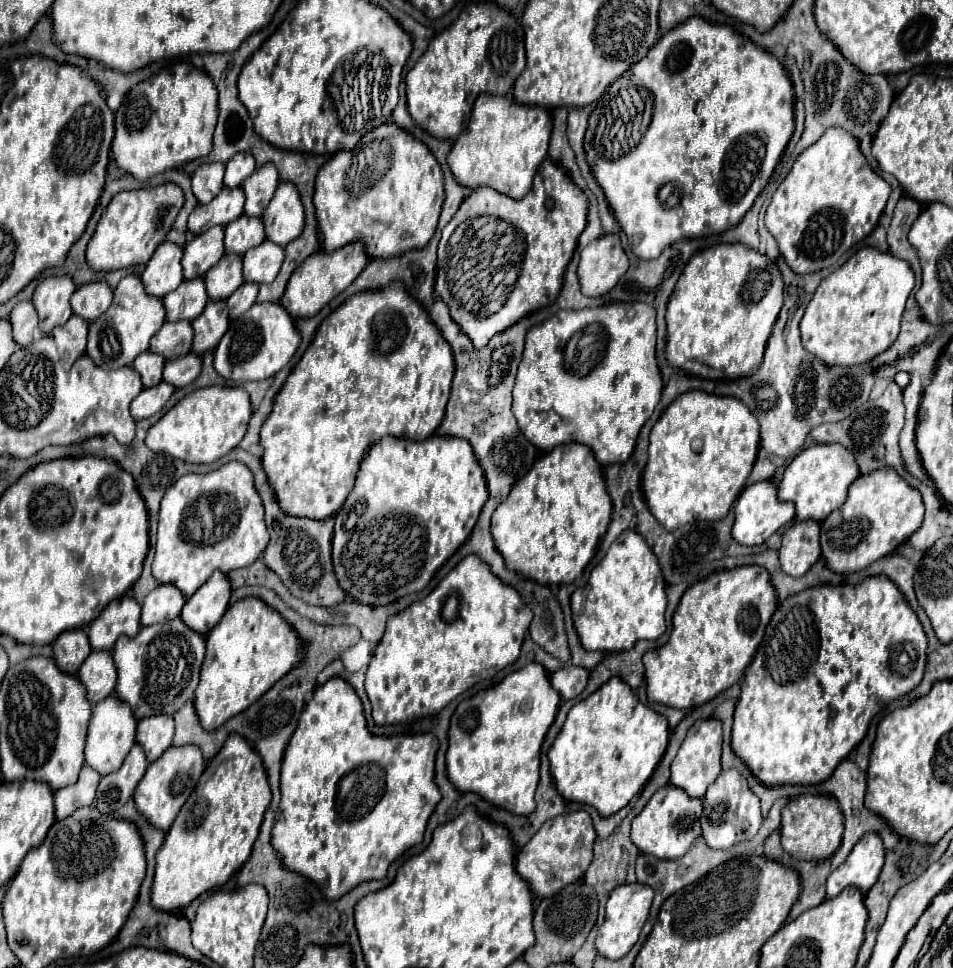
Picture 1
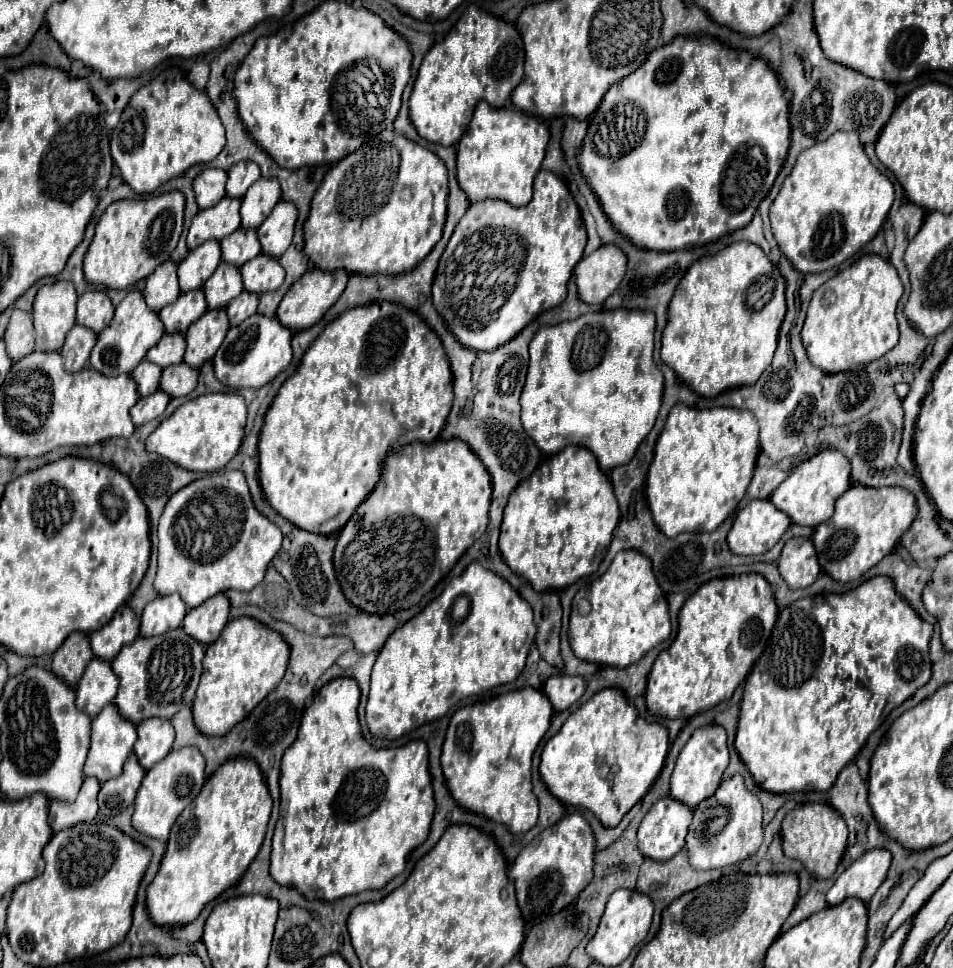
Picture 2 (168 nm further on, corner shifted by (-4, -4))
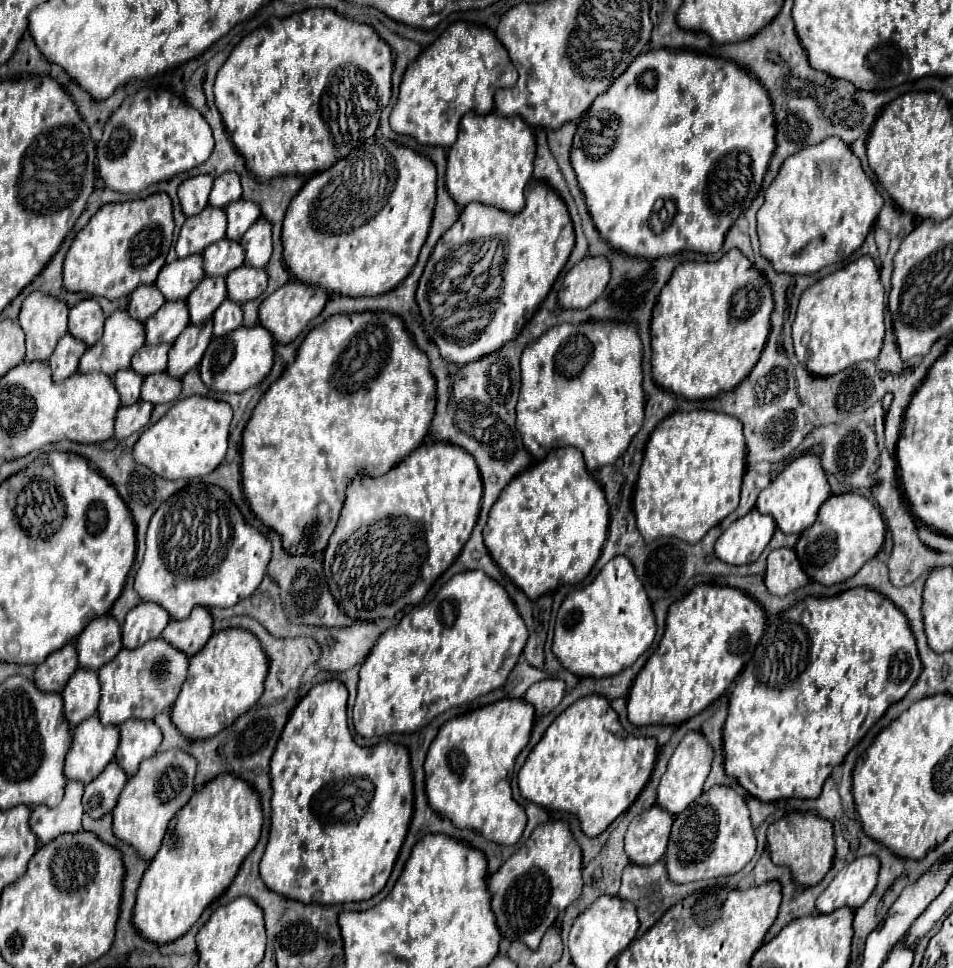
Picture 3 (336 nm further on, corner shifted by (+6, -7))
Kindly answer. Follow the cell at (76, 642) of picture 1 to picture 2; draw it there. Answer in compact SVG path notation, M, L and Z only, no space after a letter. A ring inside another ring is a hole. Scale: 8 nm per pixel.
M72 633L60 645L60 651L54 653L52 673L62 681L66 681L70 687L76 687L90 659L92 659L92 649L88 637L84 633Z

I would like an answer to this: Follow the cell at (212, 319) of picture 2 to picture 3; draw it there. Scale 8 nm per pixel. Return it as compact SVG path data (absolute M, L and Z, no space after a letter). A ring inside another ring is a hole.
M206 320L198 326L188 324L172 344L172 350L168 354L168 374L174 378L182 378L188 370L196 368L210 340L212 340L212 320Z

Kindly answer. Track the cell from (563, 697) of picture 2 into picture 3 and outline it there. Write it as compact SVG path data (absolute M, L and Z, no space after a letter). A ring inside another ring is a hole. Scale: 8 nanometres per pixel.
M546 678L546 680L532 684L528 688L524 700L536 708L536 716L546 716L548 712L552 712L560 704L564 694L566 694L564 680Z

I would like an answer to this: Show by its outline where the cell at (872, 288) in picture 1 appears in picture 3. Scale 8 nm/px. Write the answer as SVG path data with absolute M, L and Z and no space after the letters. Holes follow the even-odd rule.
M870 256L850 262L802 294L792 340L798 360L816 376L834 376L862 360L878 358L884 340L884 286Z

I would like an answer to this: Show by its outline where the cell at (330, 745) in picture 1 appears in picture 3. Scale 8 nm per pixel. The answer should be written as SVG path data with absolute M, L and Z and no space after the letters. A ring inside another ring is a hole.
M328 680L328 682L314 686L294 708L290 720L286 722L286 730L282 732L282 736L278 740L274 758L270 760L270 778L272 778L272 790L274 790L272 828L270 828L270 840L268 840L264 858L260 862L260 876L264 878L264 884L270 890L274 890L286 898L306 902L306 904L340 904L340 902L368 900L374 894L378 894L388 882L388 876L390 876L396 856L404 844L404 838L406 838L406 832L408 832L408 826L412 820L412 812L414 812L414 784L412 784L412 766L410 766L408 750L402 744L392 744L392 742L382 742L382 744L370 746L370 748L358 746L348 730L346 702L348 702L348 690L342 682Z

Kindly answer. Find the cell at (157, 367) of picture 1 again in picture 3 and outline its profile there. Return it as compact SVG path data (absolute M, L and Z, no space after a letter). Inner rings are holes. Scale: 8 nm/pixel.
M132 368L128 370L120 370L114 374L114 386L120 394L120 402L122 404L134 404L140 400L140 388L142 388L144 378L134 372Z

